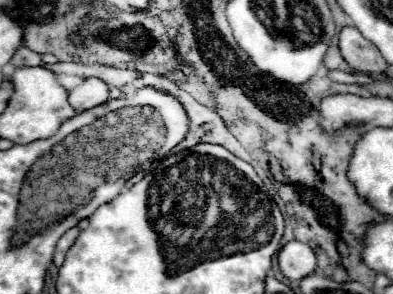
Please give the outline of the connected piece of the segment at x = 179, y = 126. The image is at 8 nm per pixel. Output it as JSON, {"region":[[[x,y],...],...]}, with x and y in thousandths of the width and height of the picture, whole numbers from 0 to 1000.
{"region":[[[387,296],[359,299],[364,313],[364,361],[387,361],[392,374],[407,381],[412,408],[417,408],[417,435],[422,435],[422,456],[417,456],[417,483],[407,497],[402,531],[387,531],[387,544],[402,544],[412,531],[422,531],[453,483],[468,476],[473,449],[478,449],[478,401],[473,401],[473,381],[463,367],[463,354],[438,333],[433,320],[417,320],[417,313],[402,313]]]}

